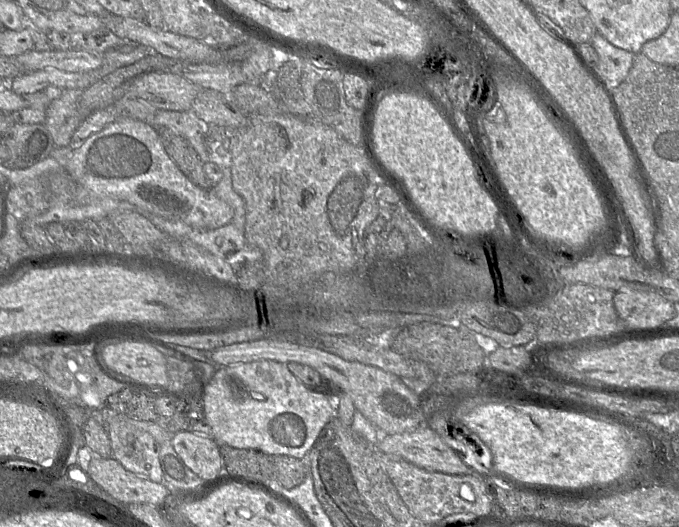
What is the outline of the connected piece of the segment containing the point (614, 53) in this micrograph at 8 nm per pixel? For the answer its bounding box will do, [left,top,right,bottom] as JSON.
[590,31,635,87]

